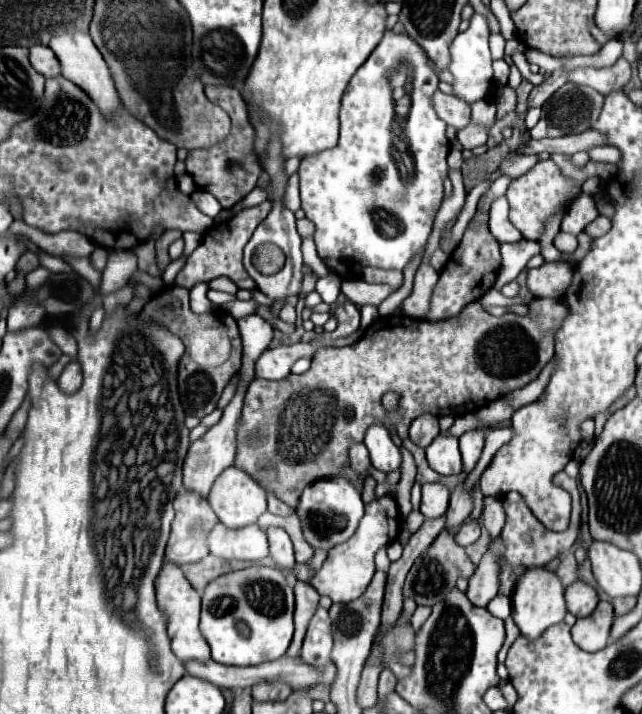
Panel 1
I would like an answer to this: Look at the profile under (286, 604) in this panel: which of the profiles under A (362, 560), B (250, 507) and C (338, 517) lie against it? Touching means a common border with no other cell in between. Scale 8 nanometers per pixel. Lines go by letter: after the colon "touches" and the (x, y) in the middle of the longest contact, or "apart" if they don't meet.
A: apart
B: apart
C: apart

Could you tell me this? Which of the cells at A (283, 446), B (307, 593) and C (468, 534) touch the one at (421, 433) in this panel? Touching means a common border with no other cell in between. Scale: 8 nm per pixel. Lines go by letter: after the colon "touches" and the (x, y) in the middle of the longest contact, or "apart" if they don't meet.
A: touches (417, 416)
B: apart
C: apart

